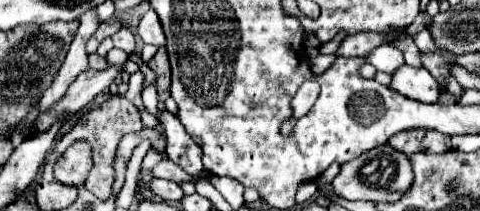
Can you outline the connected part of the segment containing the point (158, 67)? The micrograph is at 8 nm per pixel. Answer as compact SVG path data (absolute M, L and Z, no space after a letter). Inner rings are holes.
M159 48L157 54L147 62L147 66L157 74L157 98L159 102L165 102L169 98L169 86L171 86L171 68L167 60L167 50Z

